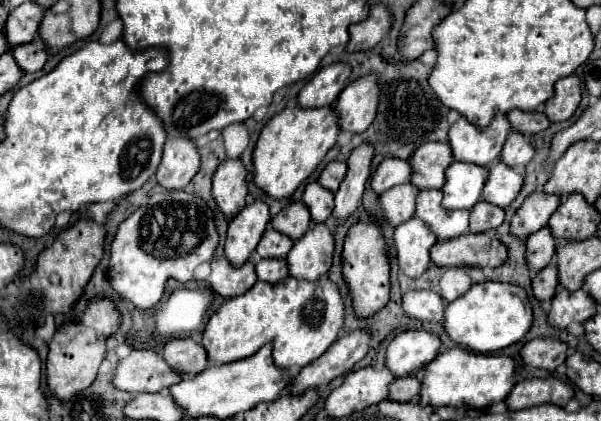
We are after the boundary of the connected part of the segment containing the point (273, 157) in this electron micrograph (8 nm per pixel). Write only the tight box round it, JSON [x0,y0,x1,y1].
[254,105,340,199]

